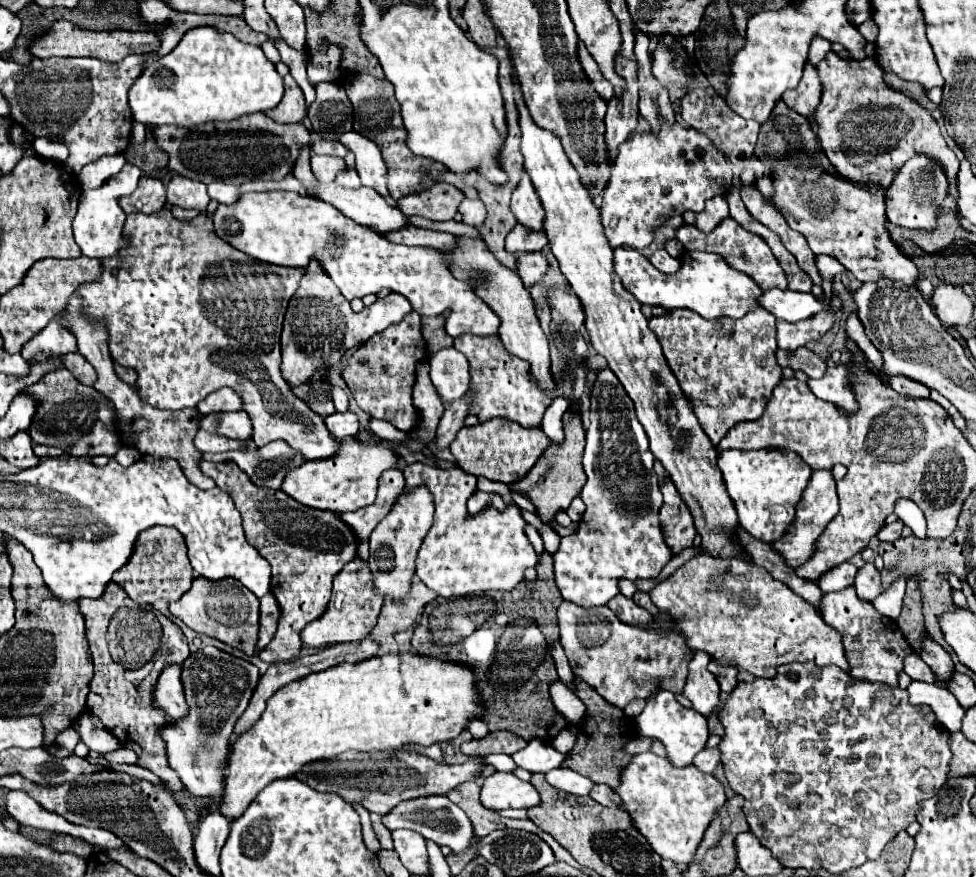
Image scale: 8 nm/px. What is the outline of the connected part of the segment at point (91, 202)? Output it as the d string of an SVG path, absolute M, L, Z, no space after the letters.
M125 164L125 168L113 176L113 180L105 182L97 190L85 190L79 198L79 212L73 220L73 232L75 232L75 242L79 244L81 252L85 256L93 258L115 258L119 256L121 250L129 248L129 236L123 232L123 224L127 214L119 206L117 198L121 194L132 194L138 186L141 170L133 164Z

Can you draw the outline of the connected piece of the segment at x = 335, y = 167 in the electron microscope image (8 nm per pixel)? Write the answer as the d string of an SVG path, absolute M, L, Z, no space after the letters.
M311 156L311 170L319 182L333 182L337 174L347 170L345 160L331 158L331 156Z

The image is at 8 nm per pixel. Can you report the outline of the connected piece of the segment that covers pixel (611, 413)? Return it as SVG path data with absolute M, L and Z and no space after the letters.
M599 368L591 390L591 412L583 454L587 484L581 490L581 498L587 508L579 522L579 530L561 538L559 550L553 554L555 580L565 600L583 608L603 606L619 594L619 578L657 578L663 566L673 558L657 514L663 498L653 462L655 456L649 450L641 422L637 422L633 400L625 394L619 378L609 368Z

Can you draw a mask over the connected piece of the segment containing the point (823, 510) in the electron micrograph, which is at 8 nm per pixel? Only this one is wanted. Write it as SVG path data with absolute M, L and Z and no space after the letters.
M831 470L814 471L809 480L809 486L805 490L805 496L801 498L801 502L797 506L795 524L789 526L789 530L785 532L783 538L773 542L773 548L785 556L785 560L791 568L801 566L805 562L805 558L811 558L811 554L815 550L815 540L825 530L825 526L833 520L837 510L839 510L839 504L837 504L837 492L835 492L835 478L833 478Z

